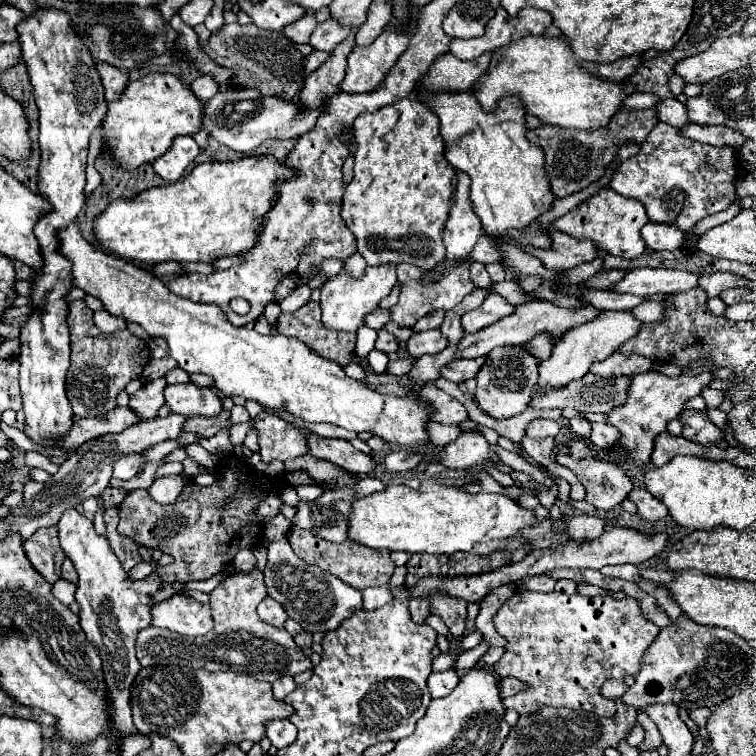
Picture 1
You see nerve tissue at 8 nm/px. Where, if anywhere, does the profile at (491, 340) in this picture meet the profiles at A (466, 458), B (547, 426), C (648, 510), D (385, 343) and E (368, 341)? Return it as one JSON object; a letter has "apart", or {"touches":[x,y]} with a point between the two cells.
{"A":"apart","B":"apart","C":"apart","D":"apart","E":"apart"}

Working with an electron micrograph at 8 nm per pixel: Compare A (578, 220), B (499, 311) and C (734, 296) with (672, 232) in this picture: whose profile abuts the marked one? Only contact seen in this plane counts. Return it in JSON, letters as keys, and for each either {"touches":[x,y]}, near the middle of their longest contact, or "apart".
{"A":{"touches":[641,235]},"B":"apart","C":"apart"}

